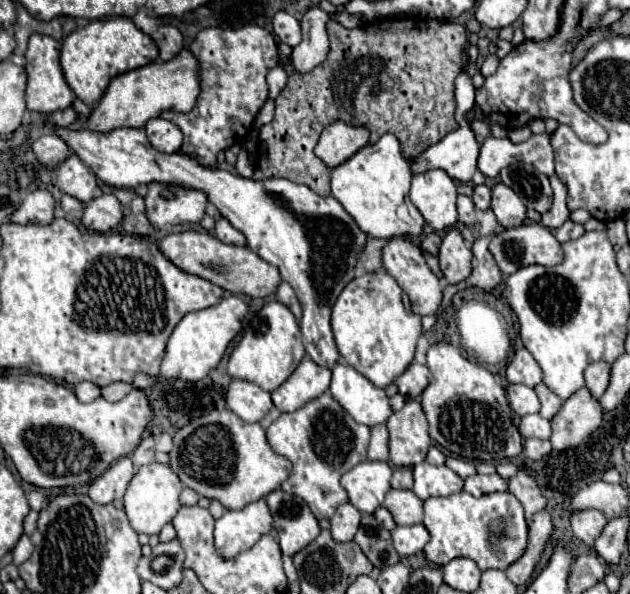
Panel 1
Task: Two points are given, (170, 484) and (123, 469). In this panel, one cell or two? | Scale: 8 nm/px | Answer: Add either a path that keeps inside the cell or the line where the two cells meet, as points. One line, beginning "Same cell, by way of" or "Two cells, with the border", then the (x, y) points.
Two cells, with the border (122, 501), (124, 499), (125, 492), (129, 487), (129, 482), (131, 482), (133, 476), (135, 476), (136, 474), (136, 469)

